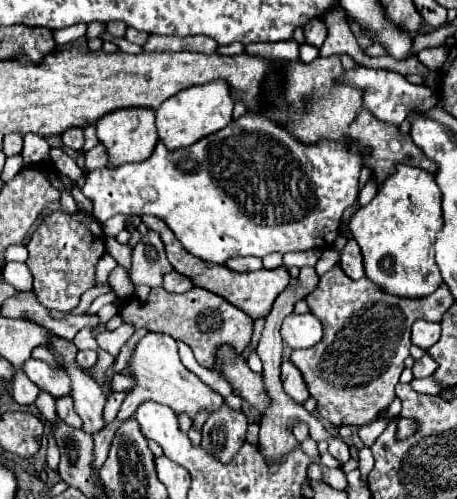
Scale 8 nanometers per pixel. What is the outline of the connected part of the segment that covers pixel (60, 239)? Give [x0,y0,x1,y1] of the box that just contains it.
[26,209,106,313]

